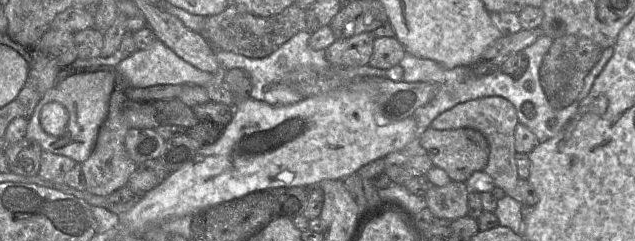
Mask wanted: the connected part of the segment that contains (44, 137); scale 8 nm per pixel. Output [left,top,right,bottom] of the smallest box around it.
[25,65,118,164]

